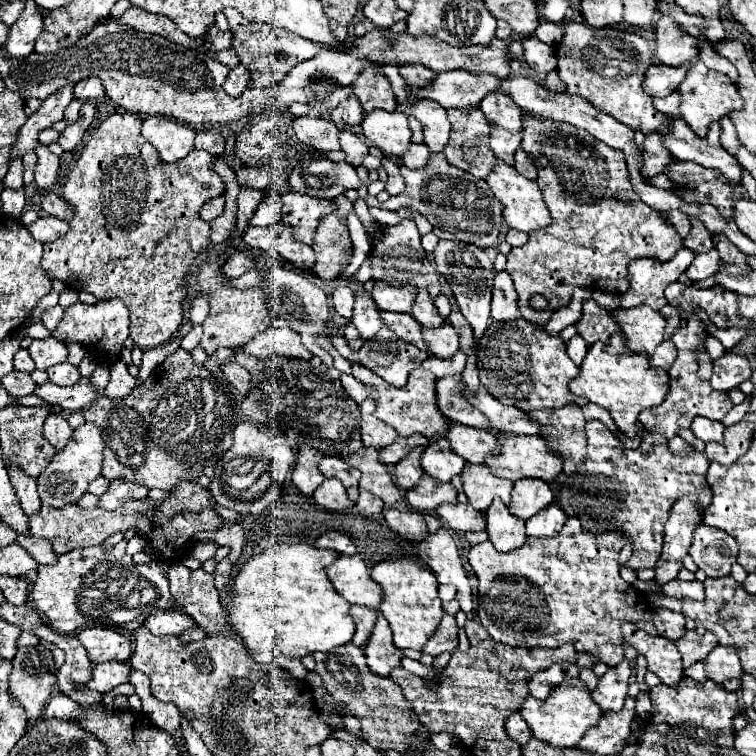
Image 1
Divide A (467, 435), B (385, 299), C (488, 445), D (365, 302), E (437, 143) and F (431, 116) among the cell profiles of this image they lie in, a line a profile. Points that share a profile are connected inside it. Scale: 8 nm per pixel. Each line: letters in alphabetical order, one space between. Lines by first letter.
A C
B
D
E F

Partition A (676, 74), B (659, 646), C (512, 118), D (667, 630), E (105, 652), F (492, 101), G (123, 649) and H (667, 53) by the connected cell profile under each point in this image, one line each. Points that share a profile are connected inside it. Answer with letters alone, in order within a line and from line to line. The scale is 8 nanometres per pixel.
A
B
C F
D
E G
H

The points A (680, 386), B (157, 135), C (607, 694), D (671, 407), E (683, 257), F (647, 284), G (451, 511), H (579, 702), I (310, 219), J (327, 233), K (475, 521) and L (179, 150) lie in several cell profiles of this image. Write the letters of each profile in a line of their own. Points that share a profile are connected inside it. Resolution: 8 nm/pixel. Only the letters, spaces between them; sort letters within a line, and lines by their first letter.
A D
B L
C
E F
G K
H
I
J

